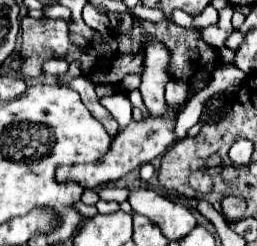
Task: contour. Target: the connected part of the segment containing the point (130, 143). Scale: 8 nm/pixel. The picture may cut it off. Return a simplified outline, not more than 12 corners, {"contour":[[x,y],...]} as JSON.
{"contour":[[175,118],[131,122],[103,162],[59,166],[57,178],[99,188],[151,162],[175,140]]}

